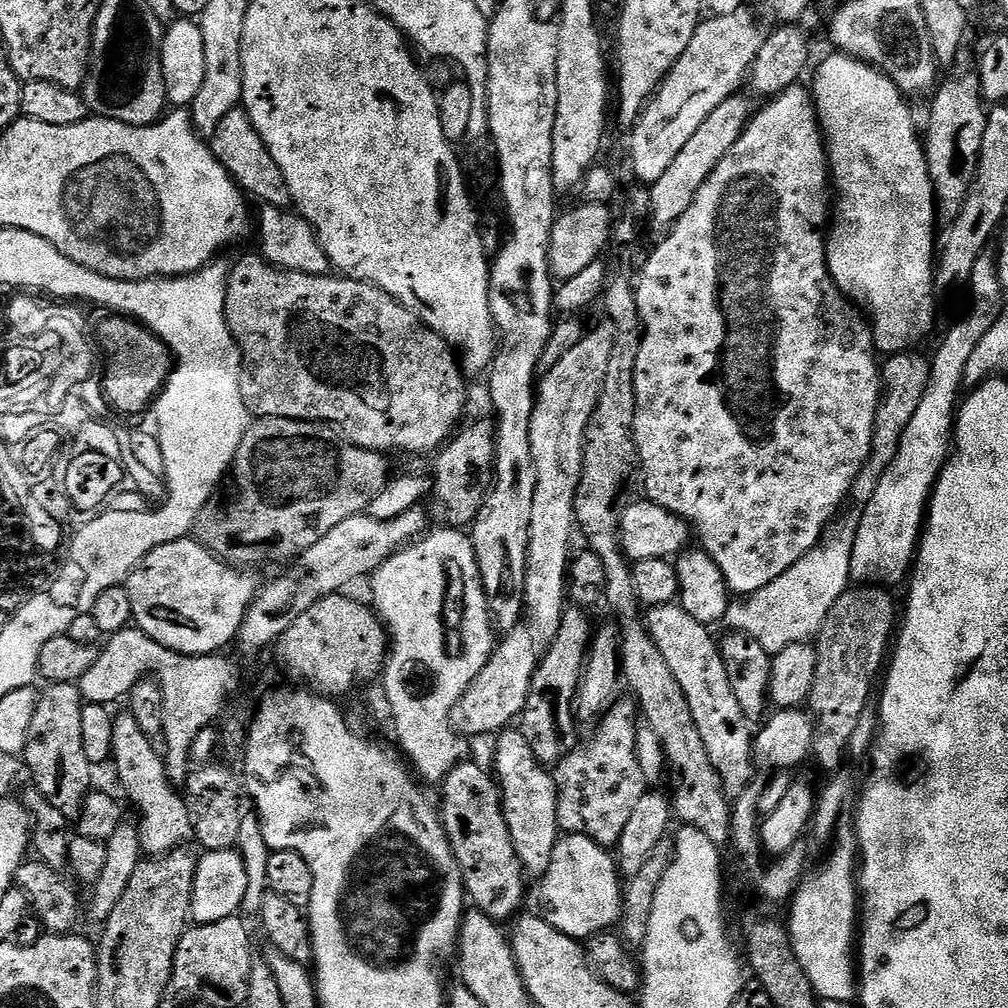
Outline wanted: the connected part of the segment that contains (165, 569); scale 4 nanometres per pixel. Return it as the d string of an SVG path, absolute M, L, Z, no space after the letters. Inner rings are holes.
M195 538L166 542L148 552L128 574L126 587L135 627L140 628L154 642L183 656L210 656L219 653L239 635L244 614L258 591L258 583L251 571L241 570L218 559Z

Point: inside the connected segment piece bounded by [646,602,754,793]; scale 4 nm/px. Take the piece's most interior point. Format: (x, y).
(693, 655)

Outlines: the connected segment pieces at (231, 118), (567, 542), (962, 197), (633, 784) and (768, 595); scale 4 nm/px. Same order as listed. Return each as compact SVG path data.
M243 107L230 110L230 114L226 114L222 122L218 122L218 128L210 137L210 147L214 158L232 175L232 181L253 201L261 200L259 203L269 208L291 209L293 207L286 178L282 178L282 170L278 162L270 158L270 150L266 150L266 142L262 142L258 130L254 130L254 122L250 122Z
M602 320L598 328L590 328L578 345L574 346L562 358L558 358L558 362L550 371L543 373L539 377L538 387L536 390L536 405L532 411L530 418L530 454L534 458L534 474L536 475L536 485L534 486L534 504L530 506L530 528L528 530L528 565L524 571L524 586L522 589L522 616L526 621L526 627L532 634L532 639L541 645L547 646L552 643L554 634L558 634L558 626L562 622L562 614L566 607L564 601L564 590L566 594L566 577L569 575L570 553L568 547L572 544L572 532L574 536L574 525L576 524L576 511L574 510L574 498L576 491L580 485L582 478L582 466L584 465L584 435L586 434L586 426L590 422L590 418L596 409L596 403L600 397L600 387L606 378L606 365L610 362L610 351L613 345L613 328L612 324L607 320Z
M979 71L956 72L943 84L944 81L931 97L930 118L925 127L928 129L922 132L922 147L932 193L936 196L936 214L939 223L947 226L962 214L962 202L966 202L966 194L970 194L970 186L978 170L988 114L986 101L980 94Z
M617 699L607 712L595 721L596 729L588 741L581 743L572 751L557 760L551 769L556 783L556 797L558 798L558 822L561 833L589 836L596 844L614 846L620 841L622 830L626 828L626 821L630 818L638 798L642 798L646 791L644 772L640 769L640 760L636 757L636 720L638 724L638 709L635 699Z
M856 506L840 522L835 521L819 544L786 570L781 578L776 578L754 595L733 599L723 615L721 629L746 633L770 656L780 653L786 646L813 639L823 626L830 607L851 585L850 558L861 514L862 508Z

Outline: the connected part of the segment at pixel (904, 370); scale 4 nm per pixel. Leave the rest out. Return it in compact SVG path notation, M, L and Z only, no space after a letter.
M905 350L898 352L885 359L886 364L881 367L882 392L880 405L877 408L875 420L875 432L872 435L871 454L858 474L858 478L852 484L850 498L858 506L870 502L874 489L880 480L880 476L890 466L899 448L900 438L904 434L904 428L912 419L920 401L929 378L931 361L929 357L920 352Z

